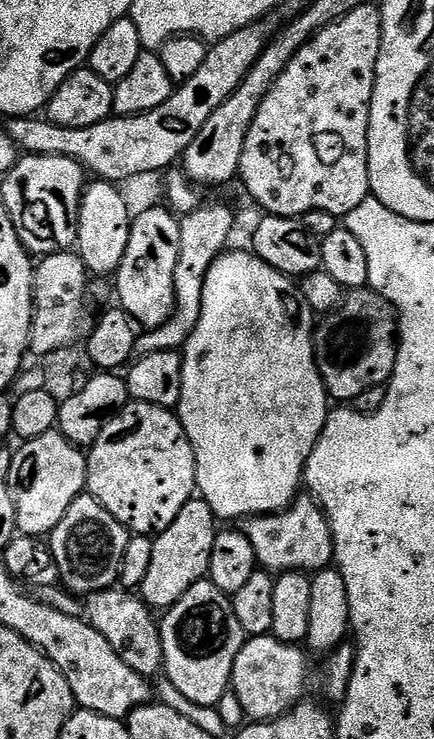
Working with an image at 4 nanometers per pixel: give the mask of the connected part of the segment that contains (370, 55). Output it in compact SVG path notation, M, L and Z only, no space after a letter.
M375 3L350 10L346 18L326 26L282 70L270 94L262 98L258 113L260 156L245 154L240 163L239 183L244 183L252 200L269 216L303 218L308 212L322 210L337 218L348 215L354 206L369 199L368 123L374 94L378 54L382 46L382 18Z

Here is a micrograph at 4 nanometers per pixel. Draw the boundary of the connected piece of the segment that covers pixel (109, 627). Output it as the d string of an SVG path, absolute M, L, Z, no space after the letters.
M113 586L105 592L96 592L93 596L83 601L85 606L86 619L89 624L114 646L114 654L130 666L138 674L145 678L159 677L164 667L164 655L160 652L160 625L153 609L149 608L139 595L132 590L121 590Z

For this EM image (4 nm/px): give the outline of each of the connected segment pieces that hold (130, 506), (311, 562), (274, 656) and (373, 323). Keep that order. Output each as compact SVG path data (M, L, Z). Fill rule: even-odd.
M129 403L128 407L120 409L105 424L98 438L90 445L87 458L87 491L129 533L138 536L152 536L166 530L166 526L170 526L170 522L178 518L178 510L182 510L182 506L186 506L186 502L193 499L196 492L194 450L179 415L166 408L153 404Z
M297 498L283 512L270 516L249 516L243 521L242 531L250 546L254 546L257 565L263 571L315 574L333 563L332 531L324 517L324 509L311 498Z
M271 634L245 639L238 658L234 658L230 691L241 702L249 721L277 720L301 703L300 695L308 684L308 660L303 651L303 647L283 644Z
M368 288L349 291L344 301L315 325L312 337L324 389L336 402L352 402L362 390L387 385L396 365L397 347L398 321L393 309Z

